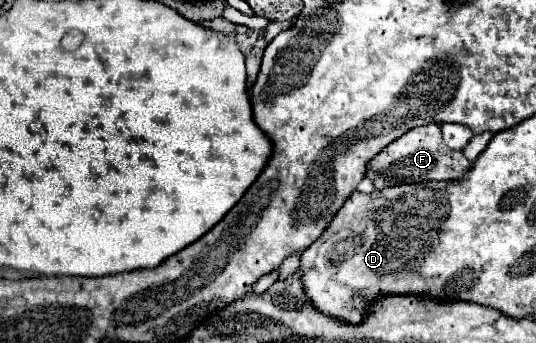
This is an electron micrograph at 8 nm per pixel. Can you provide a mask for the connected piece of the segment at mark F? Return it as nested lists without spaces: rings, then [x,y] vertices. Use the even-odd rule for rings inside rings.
[[[426,124],[412,128],[390,146],[386,146],[376,158],[368,162],[368,178],[374,182],[376,190],[396,186],[396,184],[410,184],[410,182],[430,182],[430,180],[454,180],[462,178],[472,168],[472,162],[464,158],[462,152],[456,152],[442,142],[440,126]]]

